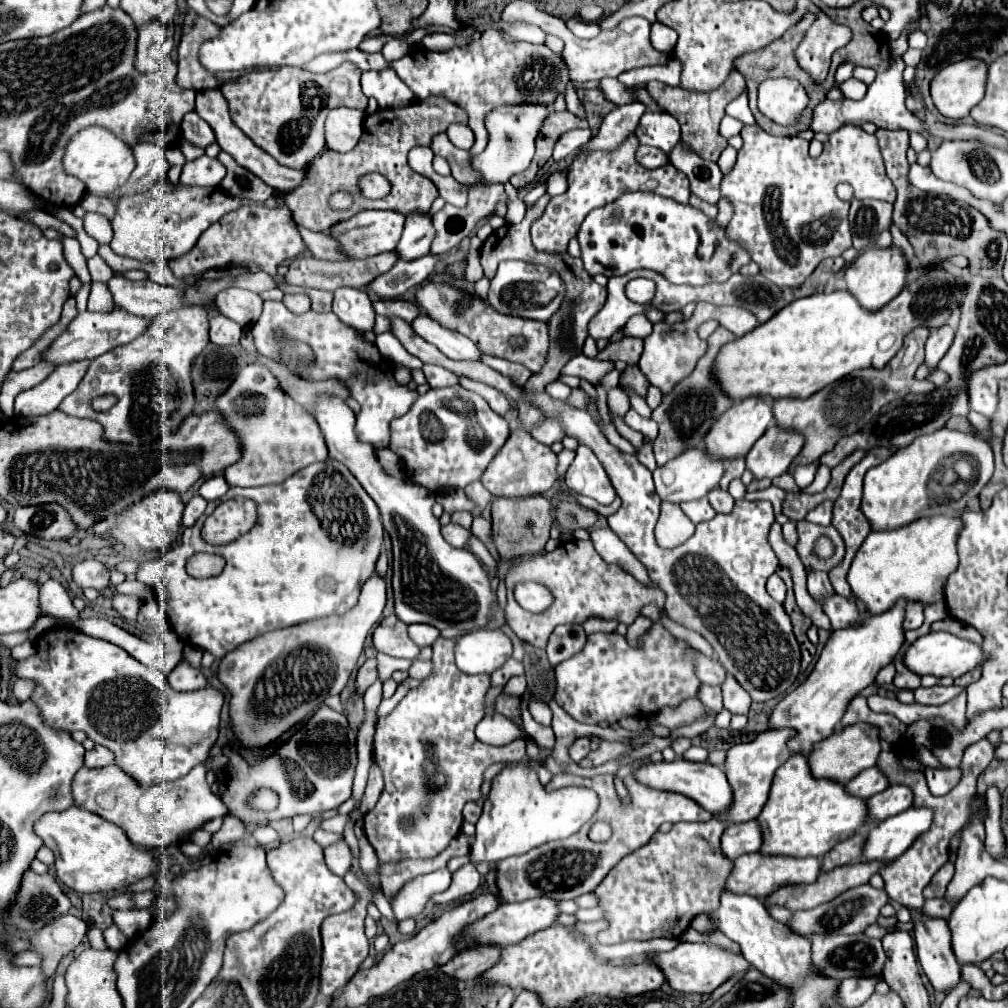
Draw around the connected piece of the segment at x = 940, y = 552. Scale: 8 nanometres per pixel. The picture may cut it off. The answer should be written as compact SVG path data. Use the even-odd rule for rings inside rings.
M934 515L926 519L918 519L910 525L904 525L894 531L872 531L864 543L860 545L858 553L854 555L854 561L848 571L848 585L852 593L856 595L854 599L864 605L864 609L870 615L880 615L896 605L896 601L906 599L906 601L924 601L924 603L934 603L944 599L944 583L950 573L956 571L958 565L958 549L956 549L956 537L960 531L962 523L958 517L948 517L948 515Z

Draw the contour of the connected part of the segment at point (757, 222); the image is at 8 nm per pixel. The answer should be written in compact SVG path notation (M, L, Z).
M758 125L744 127L740 135L744 145L738 151L738 161L734 169L724 175L720 185L722 197L730 199L734 205L734 217L728 223L728 235L732 235L752 253L752 261L760 265L760 273L776 285L800 287L822 259L840 257L848 247L852 247L848 219L850 203L838 199L838 183L850 183L854 187L856 199L872 197L888 203L894 203L896 199L896 189L886 175L876 135L868 135L862 131L862 127L844 125L830 133L822 155L816 159L808 155L808 141L800 137L774 137Z

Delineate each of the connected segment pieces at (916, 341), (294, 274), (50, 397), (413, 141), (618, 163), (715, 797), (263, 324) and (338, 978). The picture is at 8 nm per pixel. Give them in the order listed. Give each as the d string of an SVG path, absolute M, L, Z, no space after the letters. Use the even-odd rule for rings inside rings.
M916 327L904 337L902 349L894 355L892 361L884 369L858 369L852 371L850 375L834 381L832 385L820 389L808 399L776 399L772 405L776 425L780 429L796 429L804 437L804 445L796 459L792 461L788 473L792 475L798 465L808 465L820 459L826 451L832 451L834 445L844 437L844 435L854 435L860 429L864 429L866 421L870 421L884 405L892 403L894 399L902 399L908 393L932 393L936 385L930 381L918 381L914 377L916 369L924 361L924 343L928 337L926 327Z
M388 251L388 253L380 253L368 259L360 259L360 261L322 261L316 257L298 257L292 259L290 269L286 273L286 281L292 285L302 285L302 287L314 287L314 289L324 289L324 291L336 291L340 287L354 287L354 289L364 289L370 281L374 281L374 277L390 271L398 261L396 251Z
M74 361L72 365L56 367L46 381L16 397L14 411L18 415L46 415L54 411L62 399L78 387L88 365L90 361Z
M428 97L424 101L414 101L412 105L402 109L382 109L368 115L364 123L364 133L352 151L334 153L328 149L326 153L312 161L312 167L306 169L304 183L286 195L286 205L292 211L292 219L310 231L326 231L334 223L344 221L364 209L392 209L400 213L412 213L416 209L428 211L432 207L432 201L438 197L436 185L428 177L412 171L406 161L406 155L414 145L430 145L430 137L446 131L450 123L466 121L468 115L458 105L448 103L444 97ZM374 171L382 173L392 183L392 193L380 201L368 201L360 197L356 185L358 177ZM336 191L348 191L352 195L350 209L346 211L330 209L328 199Z
M630 133L627 140L614 151L582 151L580 155L574 157L572 165L568 167L568 191L564 195L552 197L542 217L532 223L532 243L536 251L566 253L568 243L572 237L576 237L584 217L598 205L606 205L618 199L624 193L624 189L658 193L678 203L688 203L690 197L688 177L684 177L684 173L680 173L670 163L658 169L642 167L636 161L636 149L639 145L636 133Z
M674 759L670 763L668 761L660 761L660 763L646 761L638 769L632 771L632 777L638 783L642 783L646 787L652 787L652 789L686 795L710 813L718 813L732 803L732 789L728 785L728 779L724 777L724 771L720 767L714 767L714 765L706 763L706 761L704 763L692 763L692 761L686 761L686 759Z
M264 301L264 311L250 331L254 335L256 349L276 361L280 359L278 335L286 335L290 341L294 339L310 345L314 353L314 365L304 369L306 381L326 381L334 377L344 387L348 387L350 397L360 403L360 413L356 415L356 437L376 449L388 447L390 421L408 413L412 403L418 399L418 393L414 393L408 385L396 383L394 365L378 353L376 345L366 341L360 331L344 325L332 311L318 313L310 309L302 315L296 315L288 311L282 301Z
M344 877L346 885L354 891L356 895L356 905L350 911L340 913L338 917L328 917L322 923L322 943L324 943L324 953L322 953L322 967L320 967L320 995L330 997L336 991L340 991L352 975L358 971L362 961L366 959L366 935L364 935L364 917L366 917L366 907L372 901L372 891L360 883L356 877Z

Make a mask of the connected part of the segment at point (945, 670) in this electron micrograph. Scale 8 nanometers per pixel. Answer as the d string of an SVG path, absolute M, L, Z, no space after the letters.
M932 631L932 633L924 635L924 637L918 637L906 649L906 653L904 653L904 665L912 673L916 673L920 677L934 675L934 677L940 679L940 677L950 675L952 679L956 679L956 677L972 671L978 663L984 663L984 657L986 655L984 655L984 651L982 651L980 645L976 645L976 643L972 643L968 639L960 639L960 637L956 637L952 633L946 633L946 631Z

